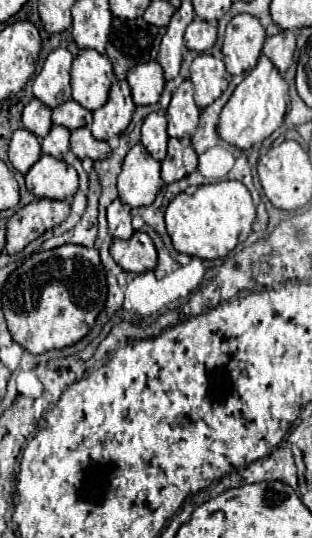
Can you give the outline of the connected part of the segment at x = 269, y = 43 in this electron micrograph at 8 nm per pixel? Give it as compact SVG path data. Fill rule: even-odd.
M282 30L280 34L276 34L272 38L266 38L262 52L284 74L288 70L288 66L292 64L294 50L296 50L296 32L294 30Z

